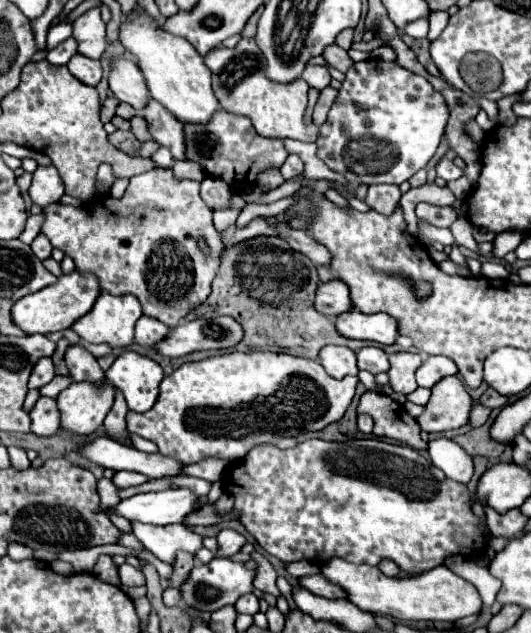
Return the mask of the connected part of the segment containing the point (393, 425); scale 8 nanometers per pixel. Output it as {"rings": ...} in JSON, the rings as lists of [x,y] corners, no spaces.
{"rings":[[[366,391],[360,399],[358,413],[368,413],[374,417],[374,435],[396,439],[418,451],[427,450],[428,443],[422,441],[416,421],[400,403],[392,401],[388,395]]]}

